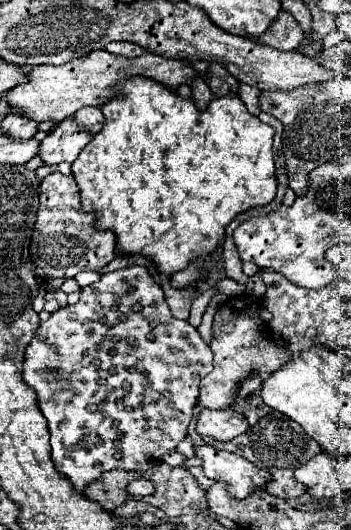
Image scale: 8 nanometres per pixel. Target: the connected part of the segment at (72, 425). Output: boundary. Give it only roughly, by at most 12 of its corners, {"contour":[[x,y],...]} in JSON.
{"contour":[[147,268],[41,322],[23,378],[79,492],[187,436],[211,348]]}

